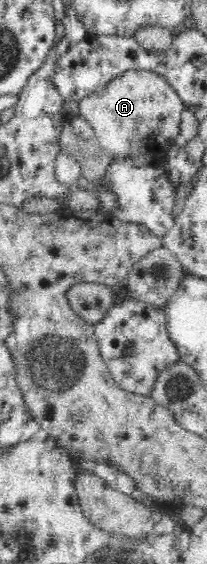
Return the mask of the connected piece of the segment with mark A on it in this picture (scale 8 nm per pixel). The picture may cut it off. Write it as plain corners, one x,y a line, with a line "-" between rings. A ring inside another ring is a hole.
129,68
122,72
94,95
77,103
76,114
84,117
93,126
93,137
98,140
103,150
114,156
114,159
141,154
152,155
155,147
152,149
149,141
159,143
159,147
157,147
159,151
169,149
169,145
175,145
174,139
179,131
180,113
184,110
185,103
177,91
167,82
167,79
153,70

